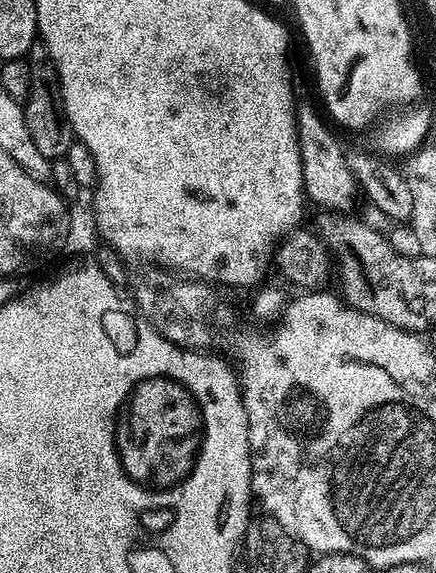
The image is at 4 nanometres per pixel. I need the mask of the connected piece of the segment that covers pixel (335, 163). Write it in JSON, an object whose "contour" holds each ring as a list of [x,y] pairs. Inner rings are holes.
{"contour":[[[298,102],[295,107],[297,117],[297,140],[301,146],[301,164],[303,165],[303,181],[305,193],[310,200],[314,199],[321,208],[333,213],[345,213],[353,203],[353,191],[358,190],[353,180],[351,169],[345,160],[346,152],[341,151],[335,136],[329,132],[330,124],[317,116],[317,111],[309,103]]]}

